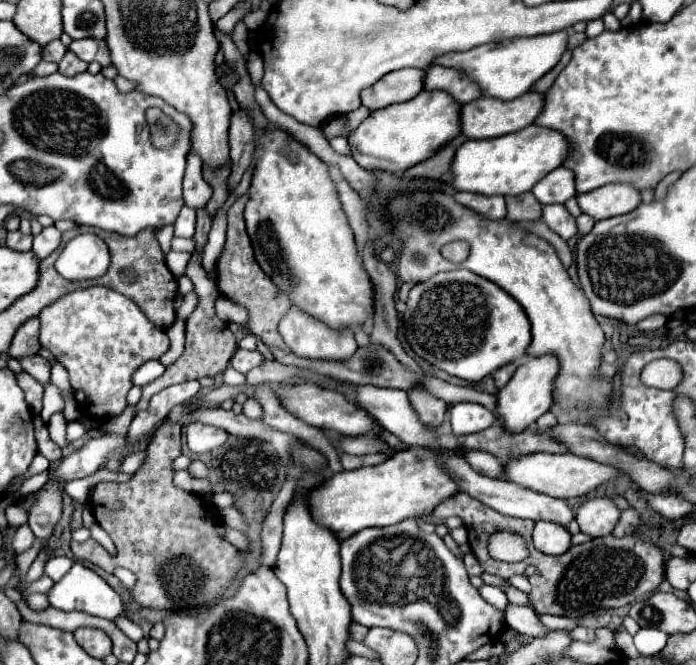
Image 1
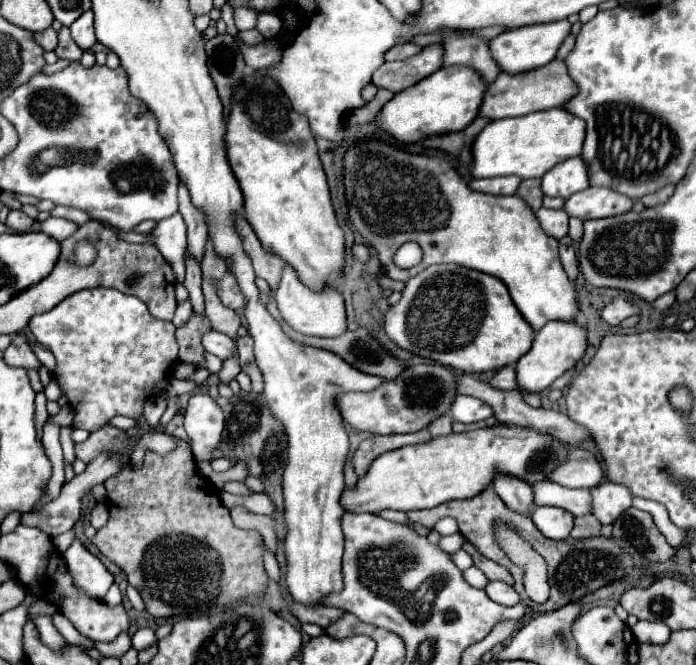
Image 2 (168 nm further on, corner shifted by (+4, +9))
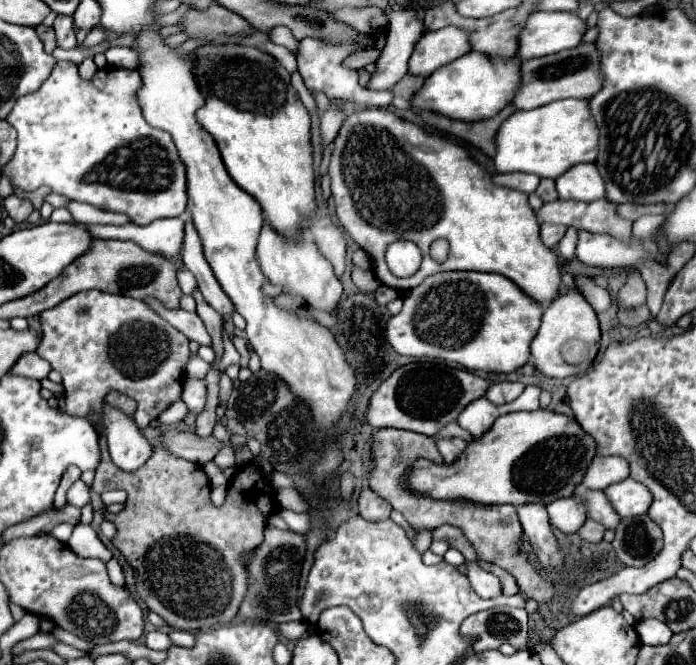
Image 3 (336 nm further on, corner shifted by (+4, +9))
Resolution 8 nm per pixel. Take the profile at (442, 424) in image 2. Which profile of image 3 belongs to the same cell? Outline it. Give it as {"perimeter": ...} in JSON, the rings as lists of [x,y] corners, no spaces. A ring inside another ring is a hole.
{"perimeter":[[[439,440],[439,442],[437,442],[437,448],[439,448],[439,452],[443,454],[445,462],[447,462],[447,464],[453,464],[453,462],[459,460],[459,456],[465,452],[467,442],[465,442],[465,440]]]}

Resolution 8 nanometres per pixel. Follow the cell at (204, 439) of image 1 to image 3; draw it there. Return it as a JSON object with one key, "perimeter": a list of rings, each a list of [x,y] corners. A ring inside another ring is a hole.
{"perimeter":[[[185,378],[183,380],[183,402],[189,412],[201,414],[205,406],[205,382],[201,378]]]}

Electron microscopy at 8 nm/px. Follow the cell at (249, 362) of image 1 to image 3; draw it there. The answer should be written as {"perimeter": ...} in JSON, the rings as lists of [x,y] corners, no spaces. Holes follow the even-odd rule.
{"perimeter":[[[143,298],[143,302],[155,310],[163,320],[167,320],[171,326],[175,326],[179,332],[183,332],[189,340],[197,340],[201,346],[211,346],[211,336],[205,330],[205,324],[195,312],[185,312],[181,308],[167,308],[157,298]]]}

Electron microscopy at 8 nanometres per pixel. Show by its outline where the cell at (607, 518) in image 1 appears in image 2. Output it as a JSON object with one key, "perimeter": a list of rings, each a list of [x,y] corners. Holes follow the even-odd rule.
{"perimeter":[[[607,482],[591,488],[591,498],[591,514],[601,524],[613,524],[631,506],[633,494],[621,484]]]}

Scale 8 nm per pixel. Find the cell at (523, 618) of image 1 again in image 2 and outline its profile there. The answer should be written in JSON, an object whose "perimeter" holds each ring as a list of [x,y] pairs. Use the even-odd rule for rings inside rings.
{"perimeter":[[[489,582],[489,584],[485,586],[485,592],[487,592],[487,596],[489,596],[493,602],[497,602],[497,604],[501,604],[501,606],[515,606],[515,604],[521,602],[521,598],[519,598],[519,594],[515,592],[515,588],[507,586],[505,582]]]}

